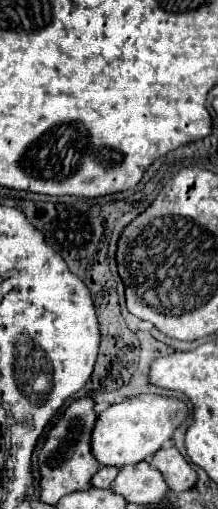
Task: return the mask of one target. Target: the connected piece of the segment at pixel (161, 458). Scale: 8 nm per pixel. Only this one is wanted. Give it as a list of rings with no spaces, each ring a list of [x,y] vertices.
[[[167,445],[159,449],[151,457],[151,465],[159,469],[171,491],[189,491],[197,483],[197,473],[191,467],[191,463],[177,451],[175,445]]]

